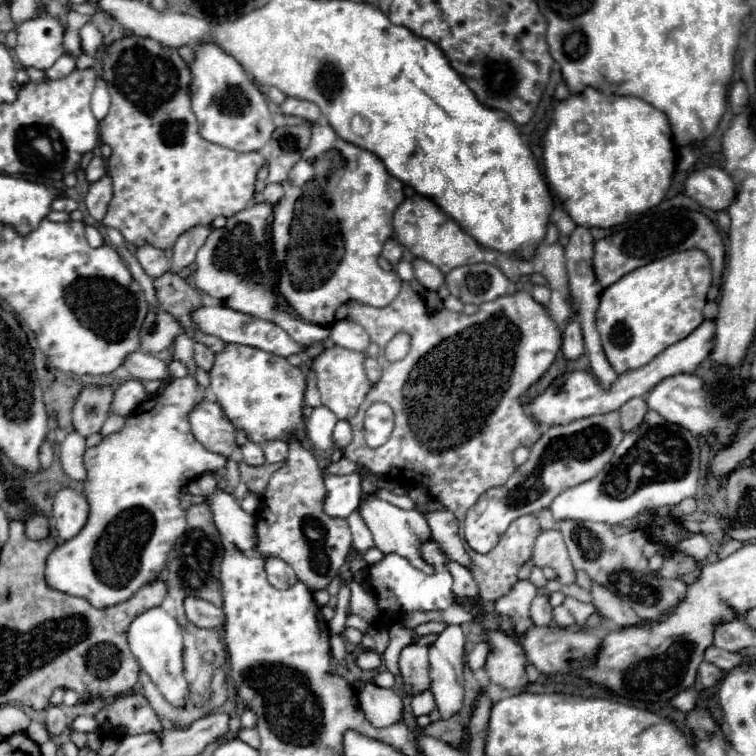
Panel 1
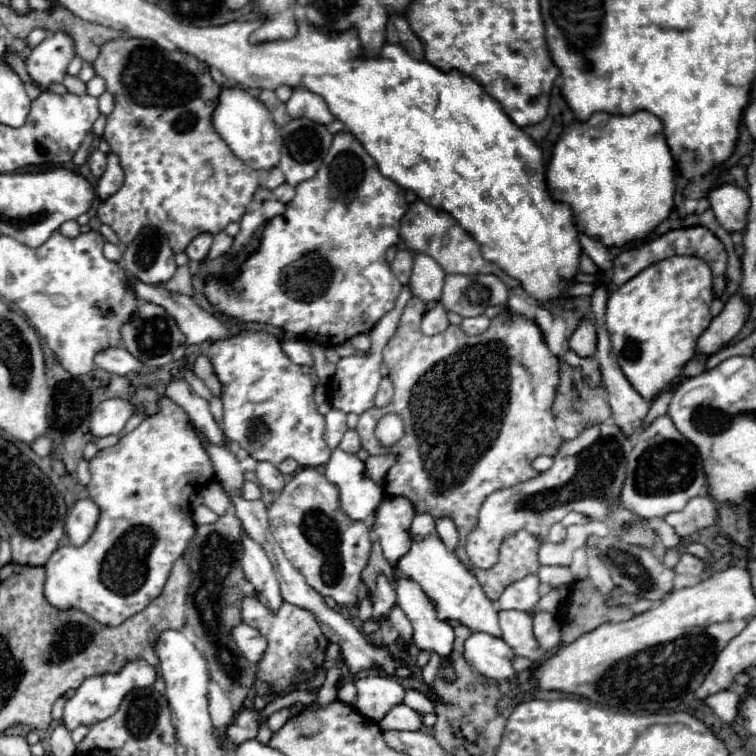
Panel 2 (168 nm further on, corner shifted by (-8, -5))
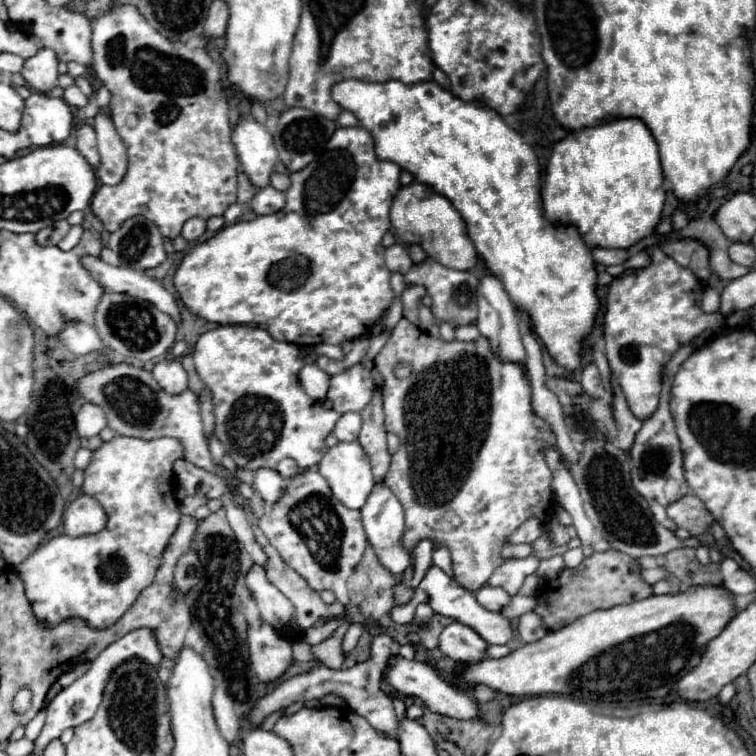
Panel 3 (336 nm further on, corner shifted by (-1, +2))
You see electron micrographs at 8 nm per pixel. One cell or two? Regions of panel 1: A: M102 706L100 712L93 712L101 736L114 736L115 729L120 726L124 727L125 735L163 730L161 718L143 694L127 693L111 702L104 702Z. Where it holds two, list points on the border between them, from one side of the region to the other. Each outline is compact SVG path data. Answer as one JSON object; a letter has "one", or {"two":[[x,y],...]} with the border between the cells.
{"A":"one"}

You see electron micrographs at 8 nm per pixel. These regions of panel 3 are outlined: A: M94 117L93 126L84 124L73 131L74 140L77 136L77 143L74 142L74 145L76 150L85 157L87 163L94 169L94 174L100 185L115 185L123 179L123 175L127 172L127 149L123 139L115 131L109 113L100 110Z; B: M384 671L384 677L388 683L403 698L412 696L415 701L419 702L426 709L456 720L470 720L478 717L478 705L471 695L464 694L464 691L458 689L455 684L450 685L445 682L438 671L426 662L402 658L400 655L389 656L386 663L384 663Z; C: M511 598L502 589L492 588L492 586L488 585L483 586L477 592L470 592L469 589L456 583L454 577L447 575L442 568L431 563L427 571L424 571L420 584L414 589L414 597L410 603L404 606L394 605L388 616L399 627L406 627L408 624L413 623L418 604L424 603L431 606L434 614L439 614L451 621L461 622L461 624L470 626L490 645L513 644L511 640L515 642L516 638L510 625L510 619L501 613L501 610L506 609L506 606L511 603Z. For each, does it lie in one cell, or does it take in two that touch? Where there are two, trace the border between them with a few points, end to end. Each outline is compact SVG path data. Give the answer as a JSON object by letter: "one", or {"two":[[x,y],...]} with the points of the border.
{"A":{"two":[[92,126],[99,156],[99,162],[93,168]]},"B":"one","C":{"two":[[474,592],[474,597],[484,607],[500,613]]}}

